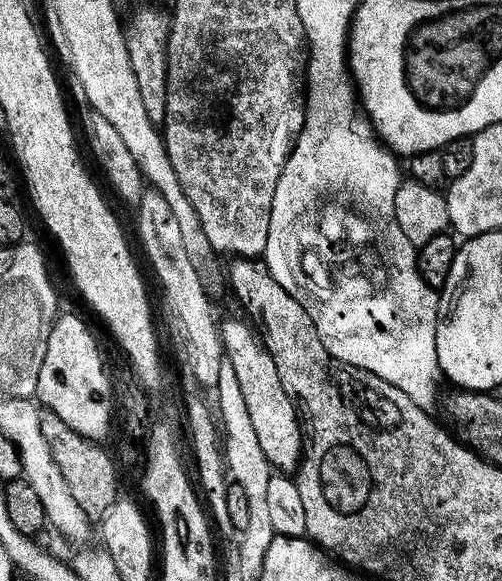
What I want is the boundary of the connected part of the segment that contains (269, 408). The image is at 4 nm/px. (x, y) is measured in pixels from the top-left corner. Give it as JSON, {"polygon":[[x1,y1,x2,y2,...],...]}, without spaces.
{"polygon":[[229,318,220,323,221,348,224,357,235,368,236,380,243,392,244,403,247,404,248,415,251,416,263,455,274,471,293,472,301,465,301,419,297,404,287,388,283,388,283,380,279,380,279,371,275,369,275,360,271,360,250,323,245,322]]}

